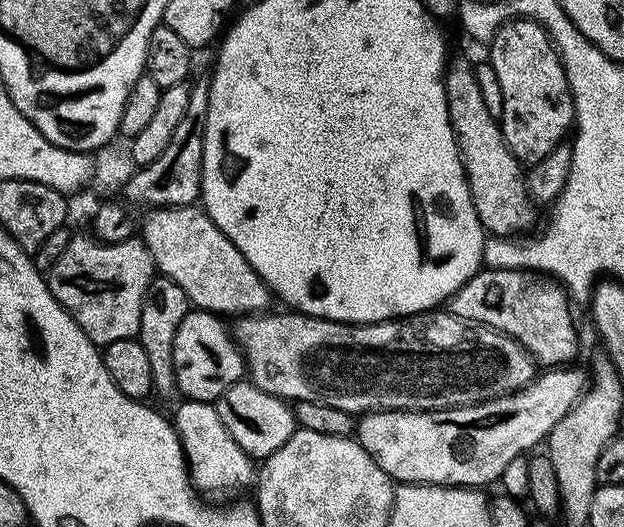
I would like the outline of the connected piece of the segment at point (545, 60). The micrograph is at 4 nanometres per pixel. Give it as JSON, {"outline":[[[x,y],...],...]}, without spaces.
{"outline":[[[521,17],[506,20],[490,40],[488,50],[488,61],[492,69],[496,69],[500,93],[504,93],[500,116],[504,141],[519,163],[539,163],[575,126],[574,98],[562,68],[562,58],[550,40],[550,34],[534,19]]]}

